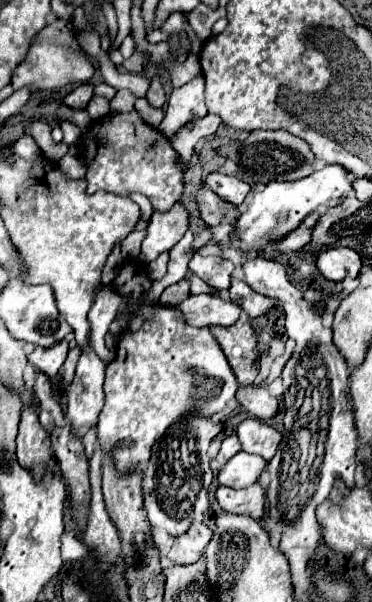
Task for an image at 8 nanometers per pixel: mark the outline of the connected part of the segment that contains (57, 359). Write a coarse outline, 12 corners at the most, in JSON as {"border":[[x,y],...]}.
{"border":[[68,341],[36,347],[28,363],[54,379],[66,359]]}

